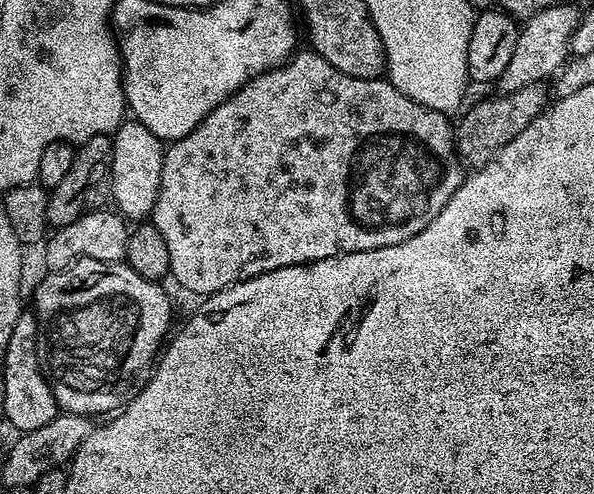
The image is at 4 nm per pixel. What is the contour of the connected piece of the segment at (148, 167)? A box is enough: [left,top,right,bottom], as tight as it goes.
[109,117,165,220]

